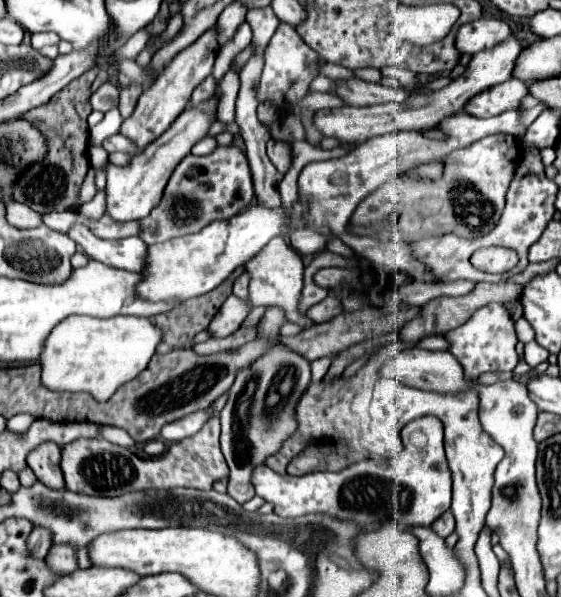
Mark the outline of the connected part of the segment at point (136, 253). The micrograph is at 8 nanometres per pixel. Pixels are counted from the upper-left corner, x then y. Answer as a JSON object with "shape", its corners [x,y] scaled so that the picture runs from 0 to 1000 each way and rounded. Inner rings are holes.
{"shape":[[[132,377],[121,390],[160,434],[171,434],[193,447],[221,454],[250,454],[257,447],[260,407],[250,397],[225,397],[214,404],[185,404],[168,397],[146,377]]]}

